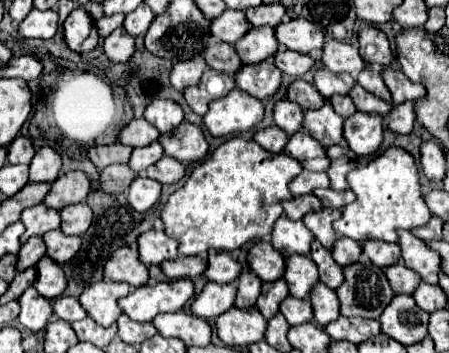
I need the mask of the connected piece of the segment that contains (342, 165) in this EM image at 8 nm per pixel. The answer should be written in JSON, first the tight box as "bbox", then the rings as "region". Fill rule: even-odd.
{"bbox":[327,143,359,191],"region":[[[339,143],[339,145],[329,147],[327,155],[331,159],[331,167],[327,171],[327,175],[331,179],[331,189],[335,189],[335,191],[349,189],[347,173],[359,165],[359,157],[347,147],[347,143]]]}

